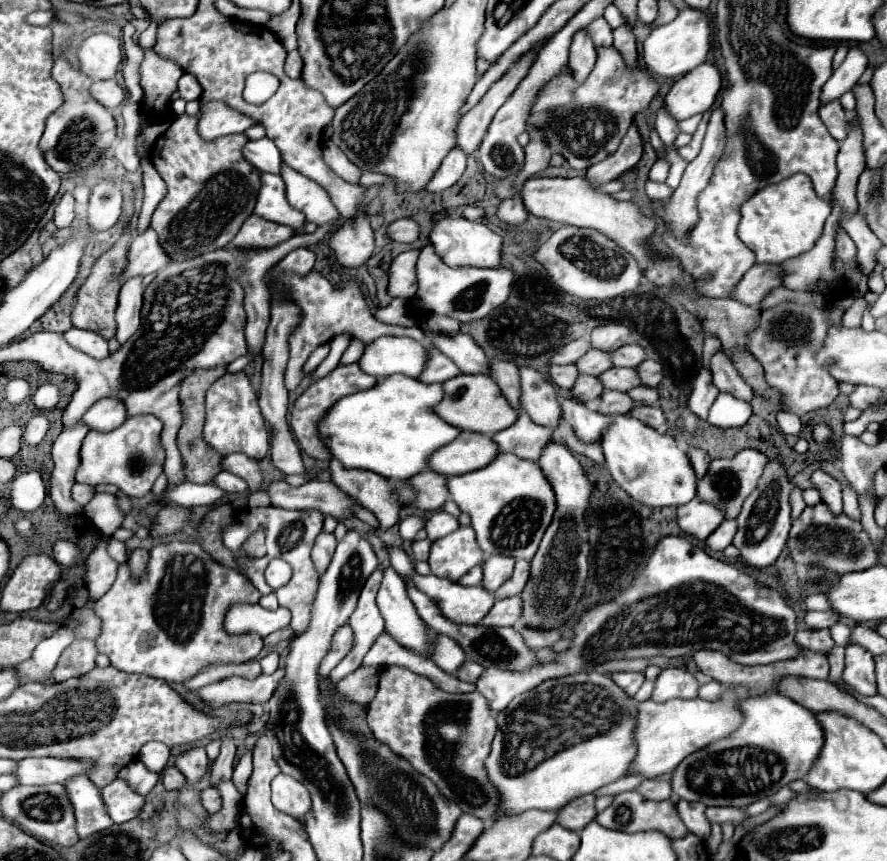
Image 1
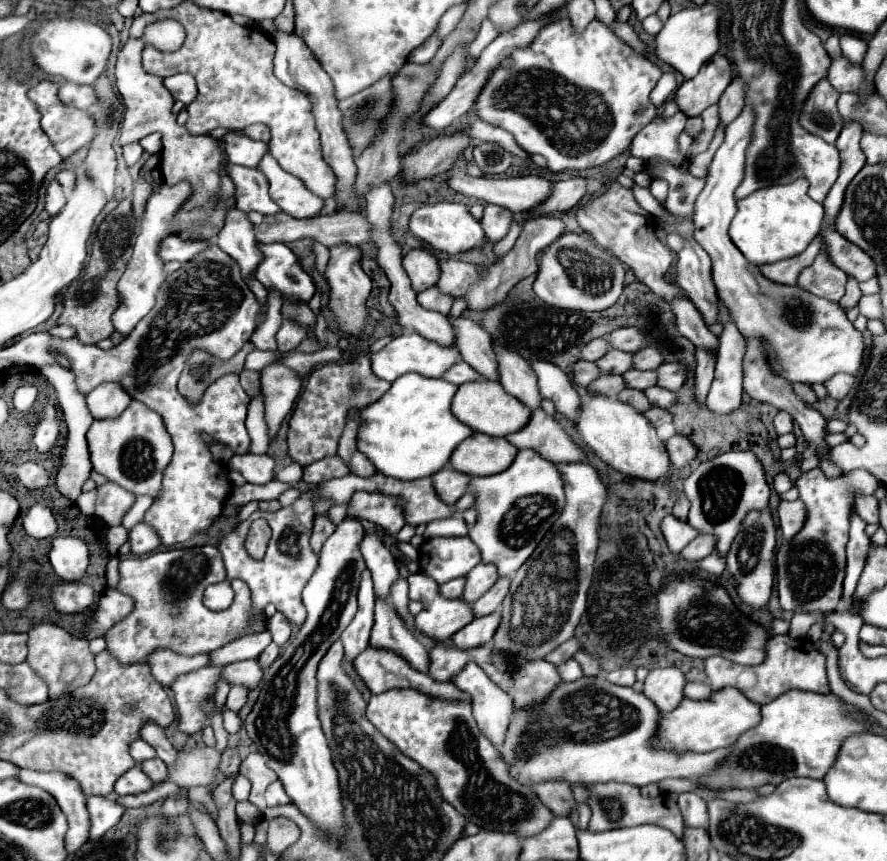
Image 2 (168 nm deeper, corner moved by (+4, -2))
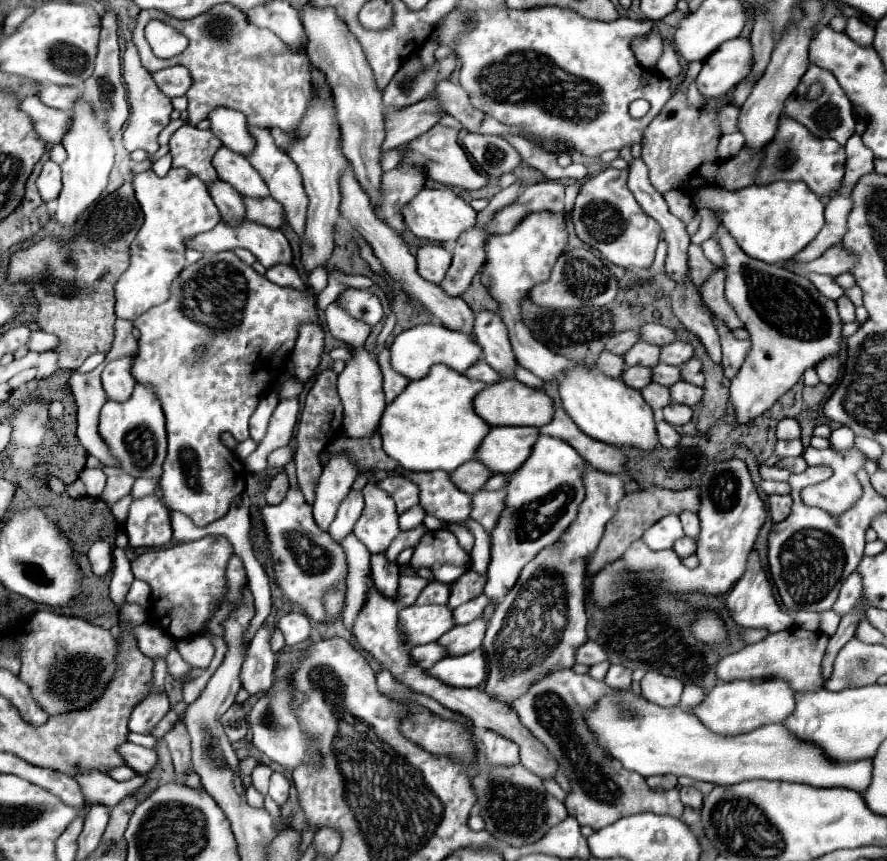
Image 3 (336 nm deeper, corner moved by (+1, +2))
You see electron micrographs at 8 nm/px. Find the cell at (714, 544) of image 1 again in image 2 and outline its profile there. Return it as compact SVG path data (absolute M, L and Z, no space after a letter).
M698 535L680 551L680 557L686 561L700 561L714 551L714 545L716 545L716 539L712 535Z

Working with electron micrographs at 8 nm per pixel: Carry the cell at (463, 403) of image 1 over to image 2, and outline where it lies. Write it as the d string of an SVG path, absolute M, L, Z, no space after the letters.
M482 379L482 381L472 381L466 385L460 385L460 389L452 401L452 413L462 423L466 423L468 427L472 427L478 433L486 433L492 437L506 437L506 435L526 427L526 423L530 421L532 409L526 407L524 403L520 403L516 397L508 395L498 381Z

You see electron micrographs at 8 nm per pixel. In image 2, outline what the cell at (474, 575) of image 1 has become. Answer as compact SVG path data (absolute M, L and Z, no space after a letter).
M464 577L462 579L454 579L454 581L450 581L450 583L444 583L444 585L440 585L440 595L444 595L444 597L448 597L448 599L460 599L462 597L462 591L464 591Z

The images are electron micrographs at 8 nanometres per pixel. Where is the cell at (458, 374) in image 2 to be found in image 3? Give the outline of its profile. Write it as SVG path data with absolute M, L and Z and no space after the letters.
M479 359L473 367L469 367L467 371L465 371L465 375L469 377L469 379L477 379L477 381L483 381L483 383L497 383L499 381L499 375L485 363L485 359Z

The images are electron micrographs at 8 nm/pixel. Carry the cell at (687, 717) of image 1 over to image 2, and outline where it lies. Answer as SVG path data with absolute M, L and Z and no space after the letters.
M724 687L720 691L714 691L708 699L704 701L692 701L692 699L682 699L682 703L670 711L662 713L662 723L660 731L656 735L656 743L666 749L674 749L676 753L680 751L714 751L720 747L730 747L736 743L736 739L746 733L748 729L756 727L760 723L760 705L752 703L734 687Z

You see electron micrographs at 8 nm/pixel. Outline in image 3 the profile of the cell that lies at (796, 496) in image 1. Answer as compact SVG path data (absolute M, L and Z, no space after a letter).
M761 465L761 477L763 479L771 479L771 481L787 481L791 477L791 471L789 469L781 469L781 467Z

